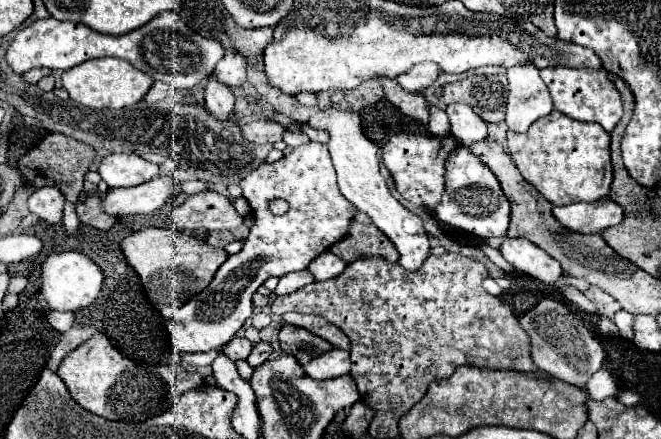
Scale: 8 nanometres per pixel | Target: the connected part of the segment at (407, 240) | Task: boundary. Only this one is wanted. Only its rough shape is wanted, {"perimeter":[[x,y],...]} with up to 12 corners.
{"perimeter":[[325,109],[339,189],[399,251],[403,269],[431,255],[423,219],[379,173],[379,147],[353,111]]}

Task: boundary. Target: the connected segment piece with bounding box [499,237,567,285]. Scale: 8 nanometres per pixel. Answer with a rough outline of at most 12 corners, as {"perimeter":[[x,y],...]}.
{"perimeter":[[523,237],[505,239],[503,257],[519,271],[567,285],[559,261]]}

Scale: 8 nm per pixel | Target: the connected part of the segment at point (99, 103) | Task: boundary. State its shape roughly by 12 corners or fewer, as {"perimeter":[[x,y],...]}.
{"perimeter":[[115,57],[63,71],[71,99],[123,109],[153,79]]}

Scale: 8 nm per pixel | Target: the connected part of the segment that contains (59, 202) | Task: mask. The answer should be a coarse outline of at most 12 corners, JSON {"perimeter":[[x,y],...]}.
{"perimeter":[[39,187],[29,211],[55,225],[63,219],[65,195],[57,187]]}

